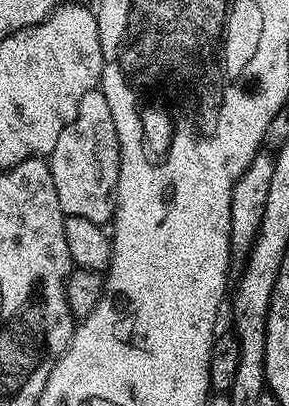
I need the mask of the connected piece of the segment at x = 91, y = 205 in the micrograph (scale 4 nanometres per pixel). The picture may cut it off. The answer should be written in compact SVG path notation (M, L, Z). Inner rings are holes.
M102 88L89 91L81 98L77 115L57 139L57 147L49 154L53 175L53 187L57 187L57 199L68 217L93 219L93 223L106 226L115 215L115 192L119 178L119 140L117 127L113 123L113 111L109 111L109 99L105 99Z

